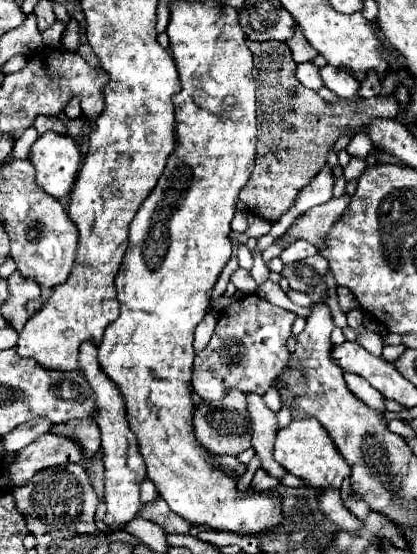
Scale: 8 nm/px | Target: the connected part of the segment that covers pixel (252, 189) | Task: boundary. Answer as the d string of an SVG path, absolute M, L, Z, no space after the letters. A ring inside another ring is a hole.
M247 41L247 47L251 49L255 63L253 77L257 81L259 135L255 169L247 181L247 187L239 191L239 199L253 215L275 223L281 219L281 215L287 213L299 191L325 167L327 153L343 133L365 133L371 119L395 117L399 103L395 95L355 99L355 103L347 99L327 103L315 91L303 87L297 81L297 63L293 61L291 51L283 41Z

